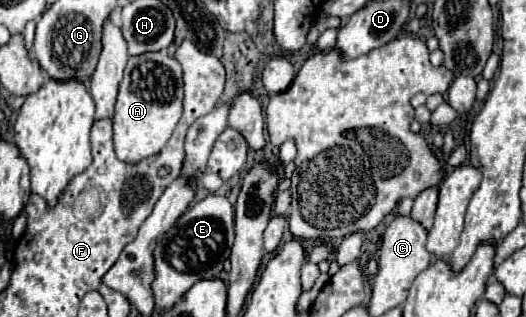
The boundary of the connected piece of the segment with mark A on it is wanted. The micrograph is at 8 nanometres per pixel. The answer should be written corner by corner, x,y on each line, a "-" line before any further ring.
166,52
130,56
114,110
114,152
124,162
148,158
168,142
182,116
182,68

